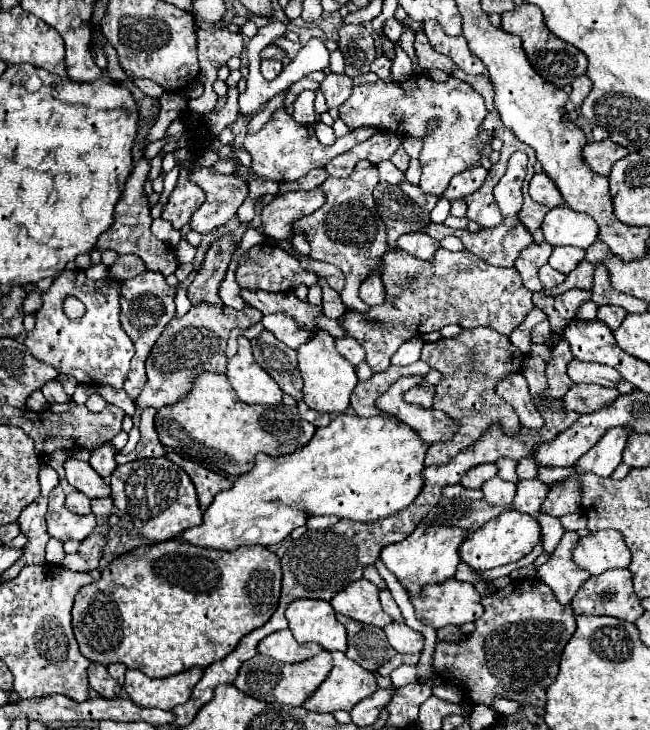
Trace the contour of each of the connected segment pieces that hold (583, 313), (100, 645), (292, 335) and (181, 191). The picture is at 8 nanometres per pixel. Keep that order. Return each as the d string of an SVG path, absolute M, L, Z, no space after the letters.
M587 301L581 305L575 319L582 319L586 321L594 320L597 315L598 306L592 301Z
M175 539L157 545L139 545L129 555L113 559L101 579L85 585L75 595L73 631L81 653L101 665L125 663L149 677L169 677L193 667L209 667L229 655L243 635L269 621L281 595L279 557L263 545L237 551L215 551L177 543Z
M281 313L265 315L261 323L263 323L265 331L271 331L279 341L283 341L291 349L297 349L301 343L305 343L311 337L311 333L307 333L297 323L293 323L293 319L289 319L287 315L281 315Z
M181 171L175 189L169 195L169 201L161 213L163 219L167 219L175 229L181 229L189 223L193 211L205 201L203 191L189 181L189 171Z

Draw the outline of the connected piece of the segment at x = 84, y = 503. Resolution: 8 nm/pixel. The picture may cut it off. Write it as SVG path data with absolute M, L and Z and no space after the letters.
M73 491L67 495L65 505L69 507L69 511L77 513L77 515L89 515L91 513L91 501L87 495L81 495L79 491Z

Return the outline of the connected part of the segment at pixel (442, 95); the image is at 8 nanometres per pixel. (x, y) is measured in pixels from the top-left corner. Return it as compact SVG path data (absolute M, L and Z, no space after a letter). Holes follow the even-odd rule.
M413 75L403 83L379 79L375 83L357 85L353 87L351 97L339 109L339 117L351 129L373 125L379 131L391 131L409 137L425 137L419 155L423 167L419 187L421 191L437 197L441 197L453 175L481 163L481 149L485 149L485 145L481 145L481 135L477 129L483 123L485 115L485 101L471 85L459 79L447 79L445 83L437 83L429 75L419 75L419 83ZM429 117L439 119L439 129L431 135L427 135Z

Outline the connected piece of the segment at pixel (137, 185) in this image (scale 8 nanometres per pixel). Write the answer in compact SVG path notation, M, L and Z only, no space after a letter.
M141 157L139 163L137 163L137 167L133 169L133 173L129 175L125 191L123 191L123 195L121 195L117 207L115 207L113 225L101 235L101 239L99 239L99 243L97 243L95 249L99 249L99 251L113 249L119 255L123 255L123 253L139 255L145 261L145 267L149 271L159 271L159 273L163 273L167 277L167 275L175 273L175 269L177 269L177 257L175 257L175 253L173 253L171 247L167 247L163 241L159 241L151 233L151 221L153 221L151 219L151 207L149 207L149 197L143 191L143 183L147 181L149 169L151 169L151 163Z

